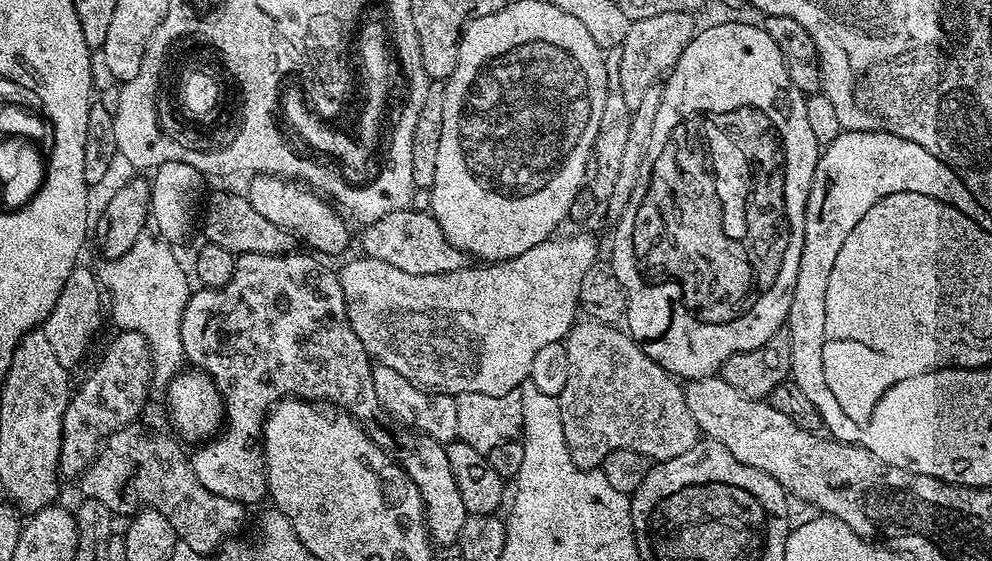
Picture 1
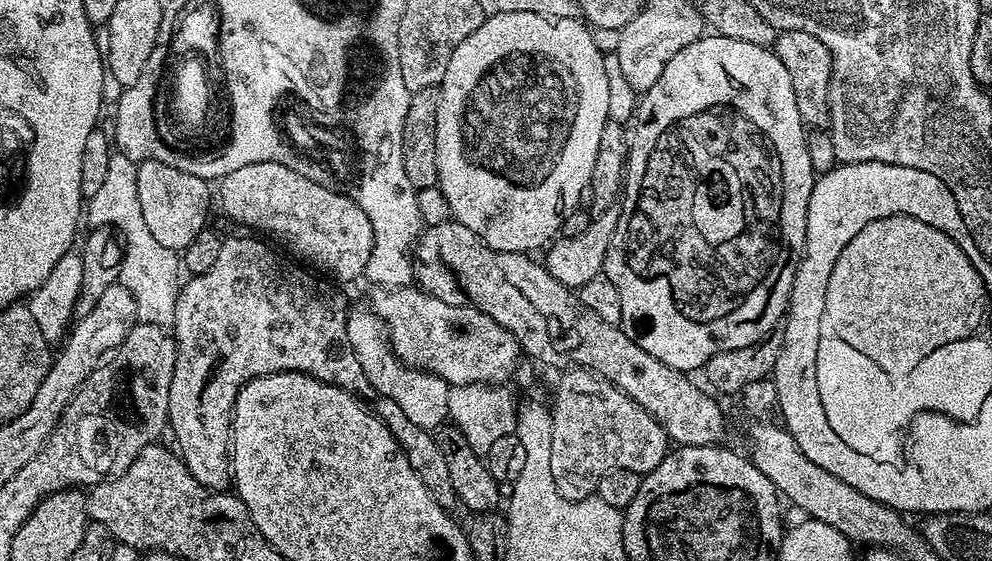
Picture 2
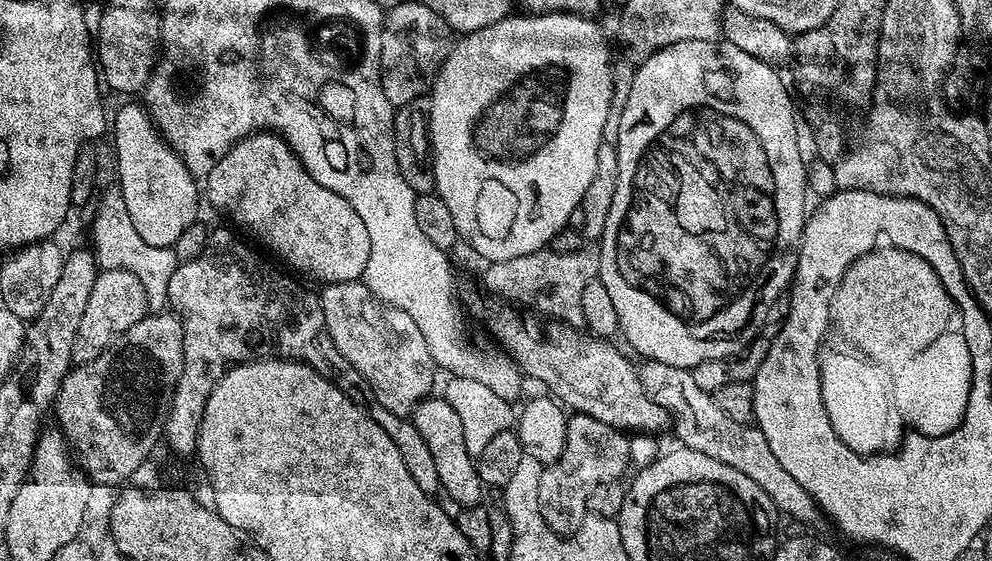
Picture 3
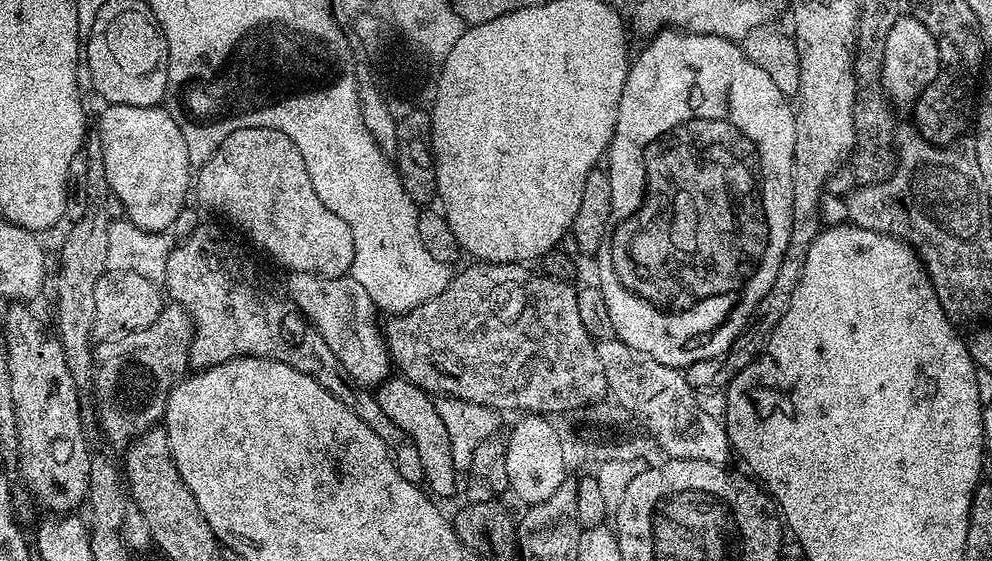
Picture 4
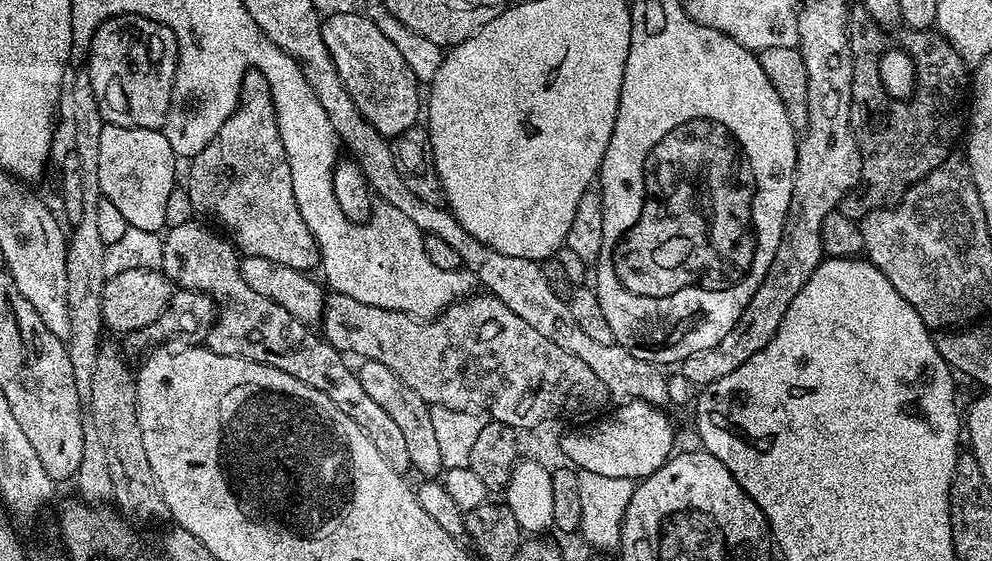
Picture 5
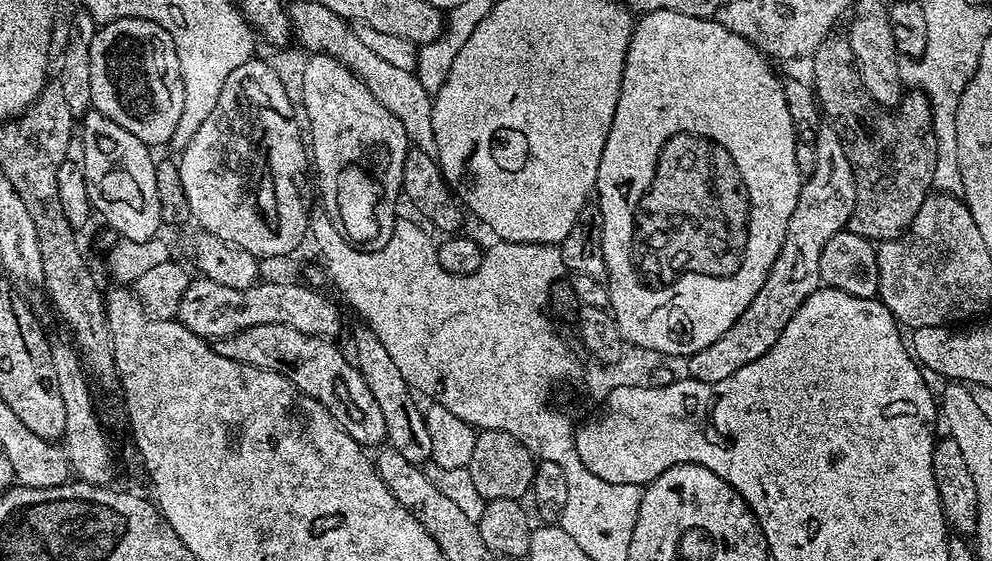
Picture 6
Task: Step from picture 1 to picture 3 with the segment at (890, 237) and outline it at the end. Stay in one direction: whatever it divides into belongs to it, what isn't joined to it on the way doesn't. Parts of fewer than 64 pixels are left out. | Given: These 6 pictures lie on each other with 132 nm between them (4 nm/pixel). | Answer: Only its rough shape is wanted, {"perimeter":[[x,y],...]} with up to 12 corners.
{"perimeter":[[877,247],[846,270],[820,356],[820,393],[852,448],[900,424],[944,432],[964,400],[920,352],[953,335],[930,262]]}

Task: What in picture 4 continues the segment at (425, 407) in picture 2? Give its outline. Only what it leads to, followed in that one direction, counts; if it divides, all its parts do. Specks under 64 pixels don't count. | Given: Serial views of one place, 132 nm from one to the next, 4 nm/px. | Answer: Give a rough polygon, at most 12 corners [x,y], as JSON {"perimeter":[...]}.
{"perimeter":[[293,272],[287,295],[352,383],[389,379],[378,306],[351,275]]}

